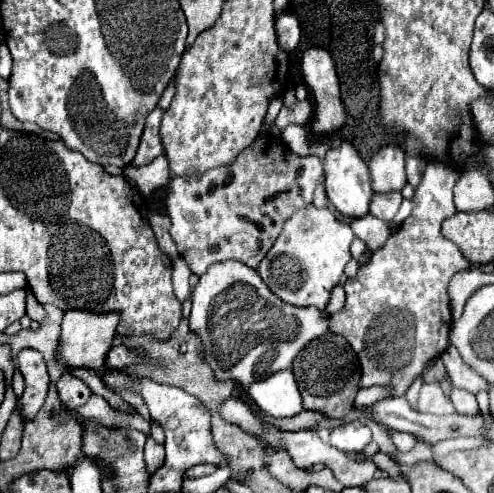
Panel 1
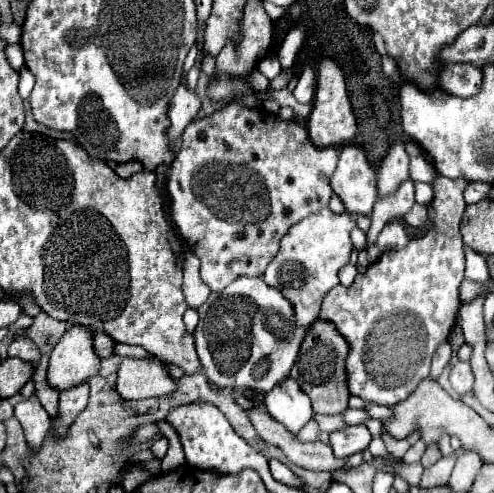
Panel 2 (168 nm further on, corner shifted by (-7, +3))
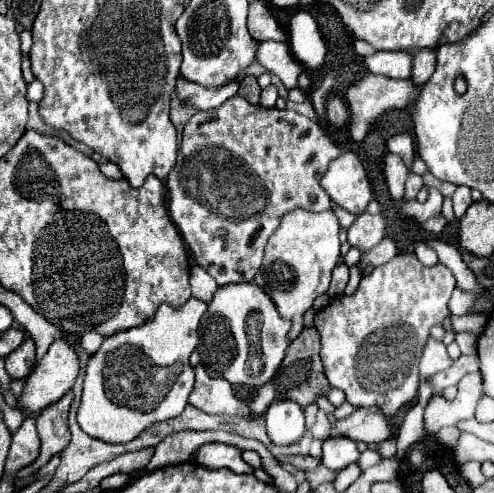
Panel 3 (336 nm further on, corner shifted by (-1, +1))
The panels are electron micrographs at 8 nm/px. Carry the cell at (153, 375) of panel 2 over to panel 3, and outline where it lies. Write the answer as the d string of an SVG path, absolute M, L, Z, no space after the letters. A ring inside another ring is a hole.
M189 298L187 304L183 304L179 310L163 304L155 312L153 320L145 322L145 326L137 326L137 328L119 332L117 336L105 338L99 352L93 354L87 364L83 400L81 400L81 408L77 412L81 430L103 442L123 444L123 442L129 442L135 436L139 436L139 432L143 432L153 422L161 422L161 420L179 416L189 400L189 394L191 394L193 382L195 382L193 366L189 366L189 356L197 346L197 326L199 326L199 320L201 320L205 308L207 308L207 304L197 298Z

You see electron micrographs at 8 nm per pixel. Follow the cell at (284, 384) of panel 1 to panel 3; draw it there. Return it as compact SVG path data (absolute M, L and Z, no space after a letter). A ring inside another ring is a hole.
M273 400L263 418L267 422L267 434L275 444L293 444L305 434L303 410L293 400Z

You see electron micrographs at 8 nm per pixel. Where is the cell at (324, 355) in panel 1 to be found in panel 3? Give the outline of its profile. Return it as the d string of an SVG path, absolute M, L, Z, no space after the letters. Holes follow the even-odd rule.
M307 326L291 342L291 346L287 348L287 354L285 354L285 358L281 362L281 374L277 372L277 376L267 386L261 386L257 396L249 402L249 408L253 408L255 416L261 416L273 398L289 398L289 400L297 402L301 408L305 408L309 404L315 404L319 396L327 396L327 392L331 390L331 384L329 384L329 380L325 376L325 368L323 368L323 362L319 358L319 348L321 348L319 340L321 338L317 334L317 328Z

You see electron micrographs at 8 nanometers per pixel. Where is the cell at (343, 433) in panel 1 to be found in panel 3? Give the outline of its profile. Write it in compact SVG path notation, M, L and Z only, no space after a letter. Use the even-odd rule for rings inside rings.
M331 436L331 438L323 440L323 458L321 460L323 460L325 468L339 472L341 468L359 460L357 442L347 436Z

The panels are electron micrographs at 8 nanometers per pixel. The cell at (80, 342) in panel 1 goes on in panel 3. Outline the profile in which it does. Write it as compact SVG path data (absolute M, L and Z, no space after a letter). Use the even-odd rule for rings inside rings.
M55 340L49 346L43 360L37 364L37 368L29 374L27 384L25 384L25 392L19 398L19 406L29 410L29 412L39 412L39 410L47 408L49 404L57 402L59 398L63 398L73 388L73 384L79 376L79 370L81 370L81 366L79 366L79 356L77 356L75 346L69 342L63 342L63 340Z

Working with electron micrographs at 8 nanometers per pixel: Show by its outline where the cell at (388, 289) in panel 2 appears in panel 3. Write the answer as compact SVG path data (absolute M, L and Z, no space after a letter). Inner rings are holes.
M405 252L405 254L397 254L393 260L389 260L387 264L381 264L377 266L371 274L365 274L355 290L355 294L351 296L341 296L337 300L331 300L327 308L319 310L315 314L315 326L321 334L321 360L325 364L325 374L327 374L327 380L331 382L331 386L339 388L345 392L347 396L347 402L351 402L353 406L377 406L381 408L385 414L395 414L403 404L411 402L415 396L417 396L417 388L419 388L419 360L421 360L421 354L423 354L423 348L425 348L425 342L429 340L429 330L437 324L443 324L443 320L449 316L449 310L447 310L447 302L451 298L455 290L455 278L451 274L451 270L445 266L445 264L435 264L435 266L423 266L417 258L415 252Z

